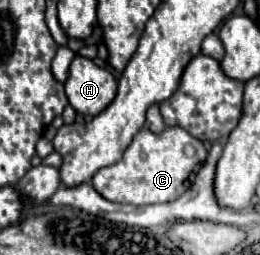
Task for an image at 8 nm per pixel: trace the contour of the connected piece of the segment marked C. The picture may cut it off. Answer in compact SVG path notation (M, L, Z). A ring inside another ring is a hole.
M181 126L165 128L155 134L149 128L141 128L133 142L127 146L123 158L111 166L101 168L93 178L93 188L111 202L123 204L165 204L177 200L189 186L191 176L199 172L207 160L207 148L201 140L185 132Z

